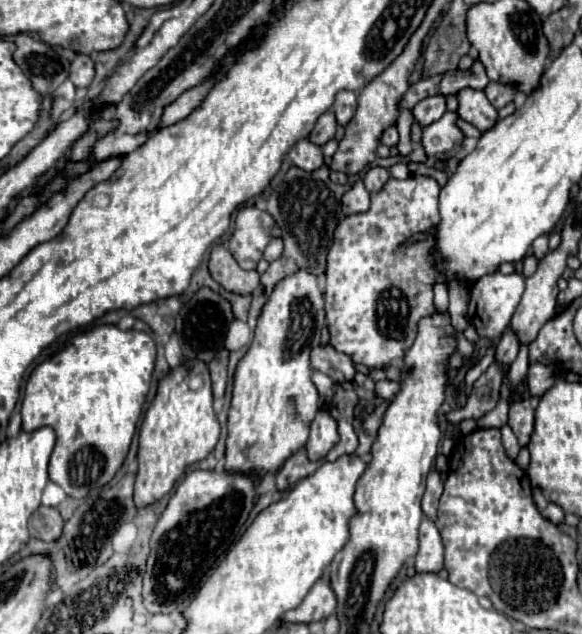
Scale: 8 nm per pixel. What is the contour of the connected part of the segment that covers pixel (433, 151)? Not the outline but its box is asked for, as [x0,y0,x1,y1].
[421,112,463,162]

